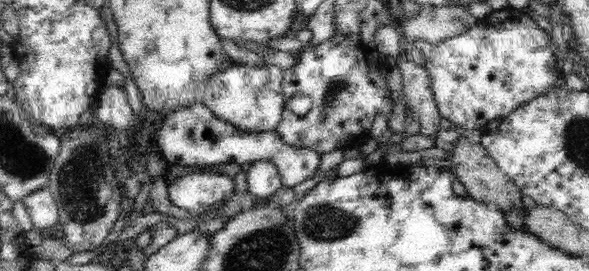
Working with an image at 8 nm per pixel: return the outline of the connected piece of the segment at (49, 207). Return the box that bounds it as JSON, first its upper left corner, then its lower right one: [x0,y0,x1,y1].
[22,186,58,229]

